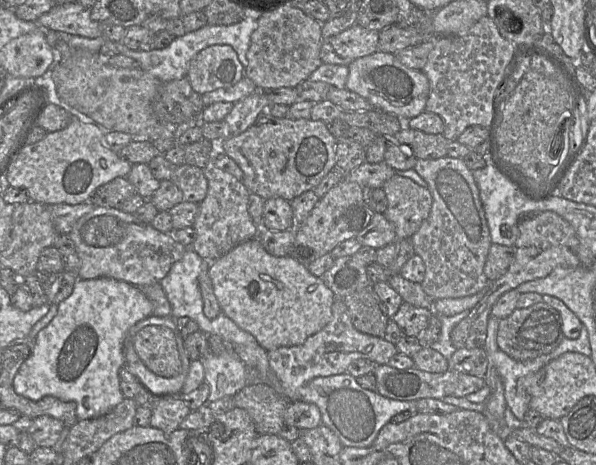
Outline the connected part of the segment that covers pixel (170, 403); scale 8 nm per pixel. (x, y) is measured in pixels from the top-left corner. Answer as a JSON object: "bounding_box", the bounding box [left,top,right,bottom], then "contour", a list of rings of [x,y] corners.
{"bounding_box":[150,395,191,434],"contour":[[[180,395],[175,397],[163,396],[153,398],[152,416],[150,426],[170,434],[179,428],[180,423],[190,414],[191,410],[187,404],[180,399]]]}

